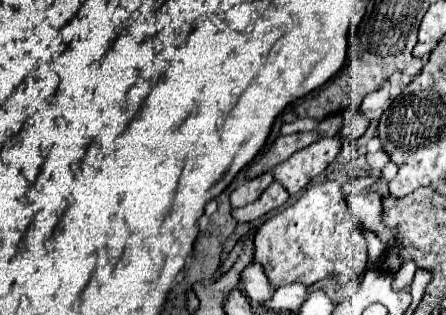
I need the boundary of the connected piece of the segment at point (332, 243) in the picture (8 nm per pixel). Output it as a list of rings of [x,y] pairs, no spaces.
[[[329,180],[313,184],[295,204],[265,220],[255,234],[255,262],[265,268],[275,288],[293,282],[313,286],[329,276],[339,286],[357,284],[367,272],[367,244],[347,210],[341,184]]]

